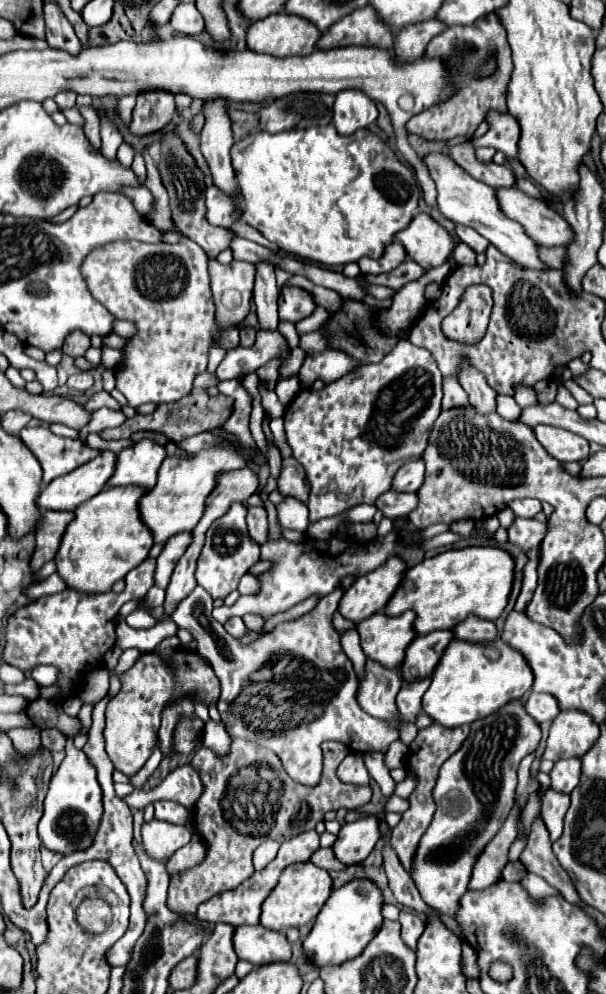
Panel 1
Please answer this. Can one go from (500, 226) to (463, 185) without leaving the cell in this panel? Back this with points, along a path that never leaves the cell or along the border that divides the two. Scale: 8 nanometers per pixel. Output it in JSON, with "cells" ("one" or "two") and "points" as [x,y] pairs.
{"cells":"one","points":[[476,209]]}

